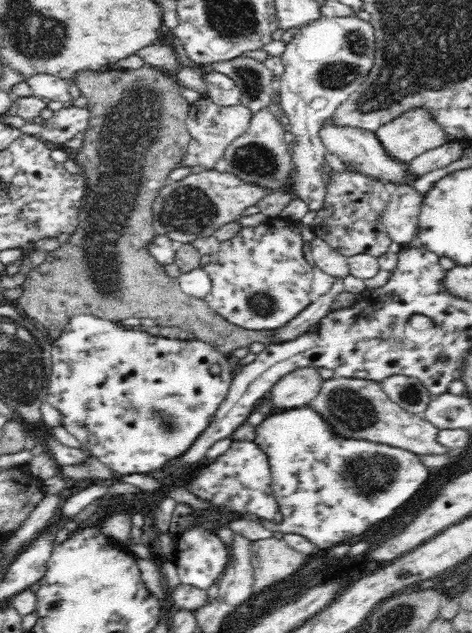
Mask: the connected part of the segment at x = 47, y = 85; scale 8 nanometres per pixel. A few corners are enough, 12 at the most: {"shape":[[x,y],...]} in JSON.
{"shape":[[52,73],[26,78],[34,96],[69,105],[69,82]]}

